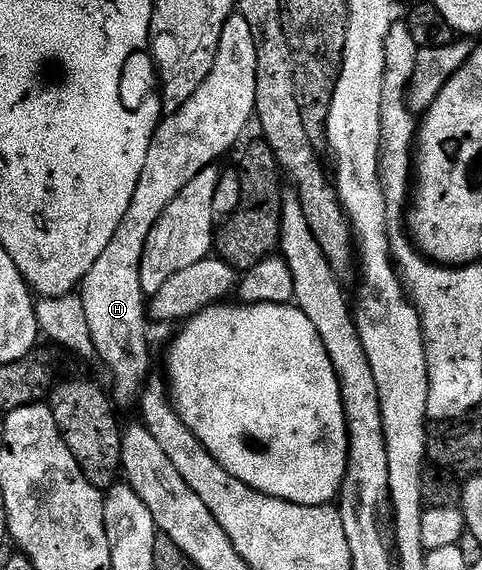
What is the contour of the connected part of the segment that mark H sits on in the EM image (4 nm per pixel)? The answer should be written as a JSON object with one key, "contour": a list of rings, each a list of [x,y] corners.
{"contour":[[[255,53],[217,55],[210,77],[191,98],[179,104],[181,107],[177,115],[170,116],[165,123],[163,120],[157,126],[130,209],[118,225],[110,245],[106,245],[106,253],[94,261],[94,269],[90,269],[84,278],[82,298],[93,350],[102,357],[112,375],[110,397],[119,410],[123,411],[135,402],[137,404],[148,383],[150,307],[140,280],[140,266],[148,238],[174,197],[188,191],[202,169],[220,161],[216,159],[222,158],[243,137],[248,122],[253,122],[256,114],[257,65]]]}

